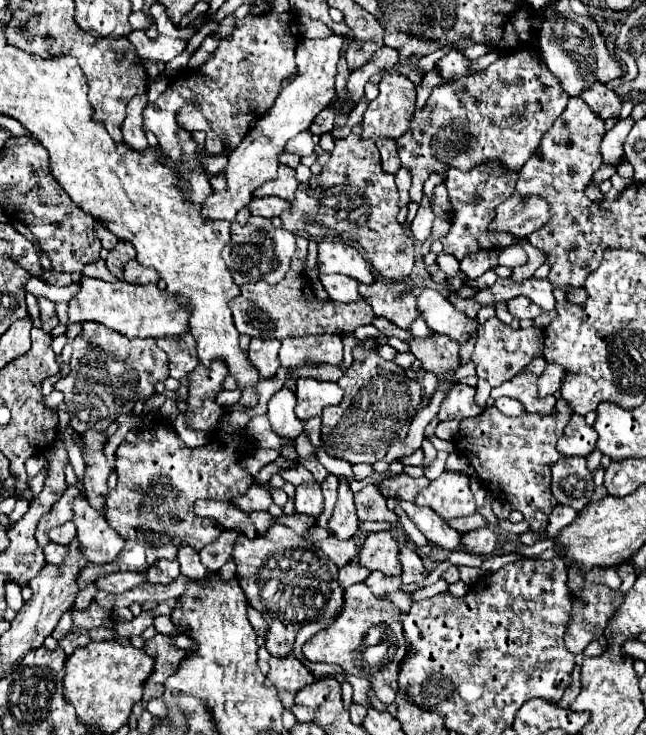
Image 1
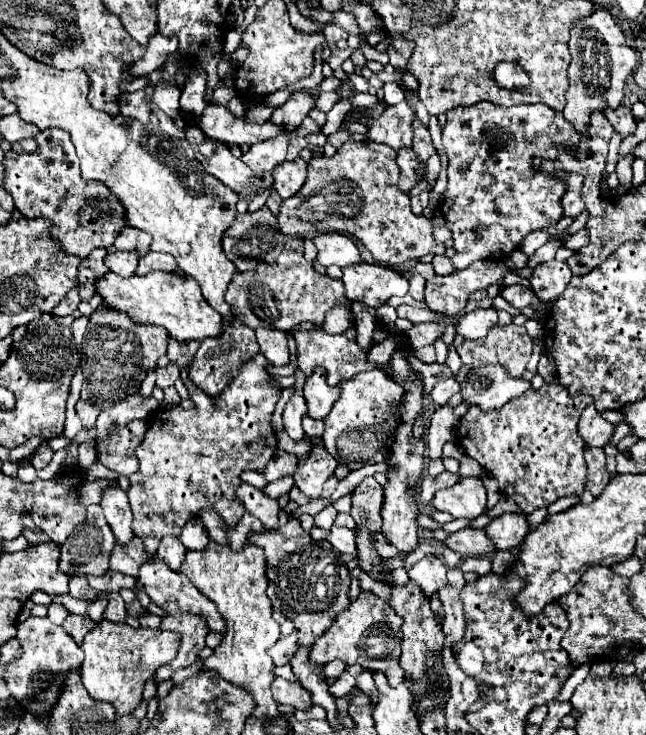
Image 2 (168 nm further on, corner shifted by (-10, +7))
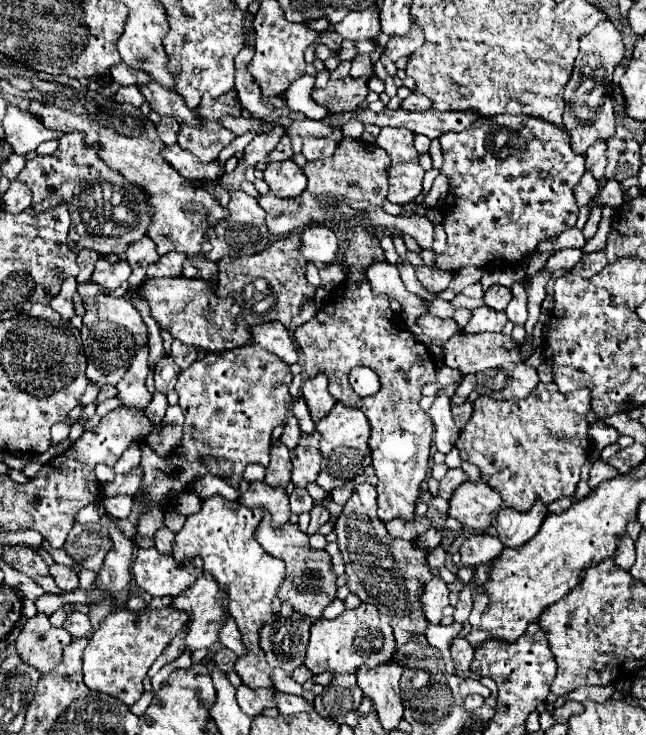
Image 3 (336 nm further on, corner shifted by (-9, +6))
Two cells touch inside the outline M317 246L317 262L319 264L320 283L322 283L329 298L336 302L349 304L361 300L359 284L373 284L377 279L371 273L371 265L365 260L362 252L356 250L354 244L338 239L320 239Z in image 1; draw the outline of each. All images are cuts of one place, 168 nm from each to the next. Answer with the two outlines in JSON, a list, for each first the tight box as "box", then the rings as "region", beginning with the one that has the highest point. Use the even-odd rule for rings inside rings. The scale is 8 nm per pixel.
[{"box":[317,239,377,284],"region":[[[320,239],[317,246],[317,262],[321,276],[341,274],[355,278],[359,283],[373,284],[377,279],[371,273],[371,265],[354,244],[338,239]]]},{"box":[320,274,361,304],"region":[[[330,274],[320,277],[329,298],[336,302],[349,304],[350,302],[358,302],[361,300],[359,282],[355,278],[341,274]]]}]

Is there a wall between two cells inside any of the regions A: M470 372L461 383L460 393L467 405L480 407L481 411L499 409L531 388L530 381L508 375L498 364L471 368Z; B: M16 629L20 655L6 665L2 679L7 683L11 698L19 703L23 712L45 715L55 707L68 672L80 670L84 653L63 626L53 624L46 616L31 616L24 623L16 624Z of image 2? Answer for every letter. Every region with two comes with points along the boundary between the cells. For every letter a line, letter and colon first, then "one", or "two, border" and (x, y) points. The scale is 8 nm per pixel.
A: one
B: one

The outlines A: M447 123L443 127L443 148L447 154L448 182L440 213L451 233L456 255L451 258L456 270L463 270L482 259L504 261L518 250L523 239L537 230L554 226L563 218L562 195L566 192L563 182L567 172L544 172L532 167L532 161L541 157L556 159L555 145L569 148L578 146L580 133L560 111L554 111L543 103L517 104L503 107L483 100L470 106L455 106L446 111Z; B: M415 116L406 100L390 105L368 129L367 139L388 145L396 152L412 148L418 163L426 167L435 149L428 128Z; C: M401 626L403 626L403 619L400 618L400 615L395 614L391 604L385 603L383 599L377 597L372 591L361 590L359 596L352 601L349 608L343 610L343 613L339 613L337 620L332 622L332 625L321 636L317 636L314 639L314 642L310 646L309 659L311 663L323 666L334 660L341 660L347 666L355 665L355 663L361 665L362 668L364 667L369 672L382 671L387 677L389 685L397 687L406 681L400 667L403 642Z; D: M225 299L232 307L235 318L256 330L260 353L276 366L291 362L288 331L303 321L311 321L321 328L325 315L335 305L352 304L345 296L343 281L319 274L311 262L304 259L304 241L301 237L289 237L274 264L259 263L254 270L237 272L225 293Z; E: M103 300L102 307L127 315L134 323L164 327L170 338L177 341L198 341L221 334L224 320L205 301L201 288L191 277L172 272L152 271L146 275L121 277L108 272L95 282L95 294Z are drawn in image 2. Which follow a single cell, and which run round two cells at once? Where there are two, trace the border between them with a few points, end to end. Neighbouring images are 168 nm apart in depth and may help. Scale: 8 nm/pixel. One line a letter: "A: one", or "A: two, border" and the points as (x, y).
A: one
B: two, border (416, 118), (410, 126), (412, 147)
C: one
D: two, border (256, 330), (259, 327), (266, 327), (277, 328), (287, 332)
E: one

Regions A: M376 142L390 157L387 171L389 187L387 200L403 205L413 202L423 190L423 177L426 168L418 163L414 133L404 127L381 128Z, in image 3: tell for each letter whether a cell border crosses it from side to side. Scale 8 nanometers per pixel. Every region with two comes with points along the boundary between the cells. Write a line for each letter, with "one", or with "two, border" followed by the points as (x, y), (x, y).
A: one

